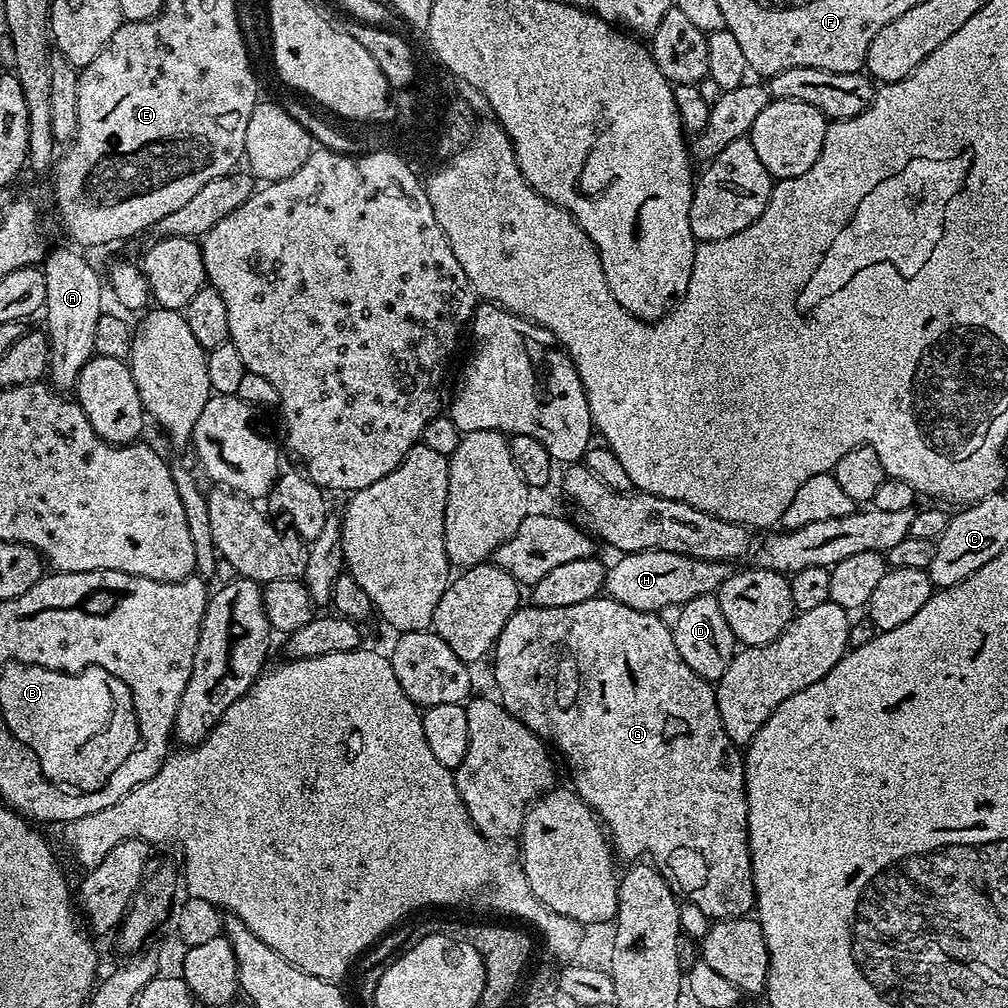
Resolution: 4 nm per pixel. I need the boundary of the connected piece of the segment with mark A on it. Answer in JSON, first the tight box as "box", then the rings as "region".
{"box":[42,247,102,389],"region":[[[75,247],[56,248],[47,253],[42,261],[42,271],[46,282],[46,298],[42,309],[42,317],[48,323],[46,335],[48,337],[48,371],[46,380],[53,389],[75,389],[76,379],[86,361],[91,360],[96,347],[94,346],[94,329],[98,326],[98,318],[102,314],[100,308],[100,284],[102,288],[102,276],[92,269],[92,264],[87,260],[83,251]]]}

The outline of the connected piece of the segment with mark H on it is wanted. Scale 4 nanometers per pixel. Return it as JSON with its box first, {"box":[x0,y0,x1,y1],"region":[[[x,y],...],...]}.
{"box":[604,552,730,614],"region":[[[629,552],[621,555],[605,571],[604,592],[634,610],[659,614],[662,606],[685,604],[699,596],[715,593],[729,576],[730,568],[723,560],[710,562],[673,552]]]}

